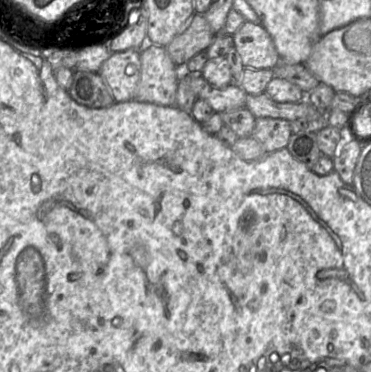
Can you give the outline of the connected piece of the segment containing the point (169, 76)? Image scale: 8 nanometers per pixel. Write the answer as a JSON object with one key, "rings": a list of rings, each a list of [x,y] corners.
{"rings":[[[147,43],[140,50],[141,75],[135,100],[175,106],[180,68],[172,61],[166,47]]]}

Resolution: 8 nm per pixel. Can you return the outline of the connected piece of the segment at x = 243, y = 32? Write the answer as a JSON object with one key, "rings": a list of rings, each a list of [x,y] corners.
{"rings":[[[245,21],[234,33],[233,44],[245,68],[273,70],[280,63],[273,39],[261,23]]]}

